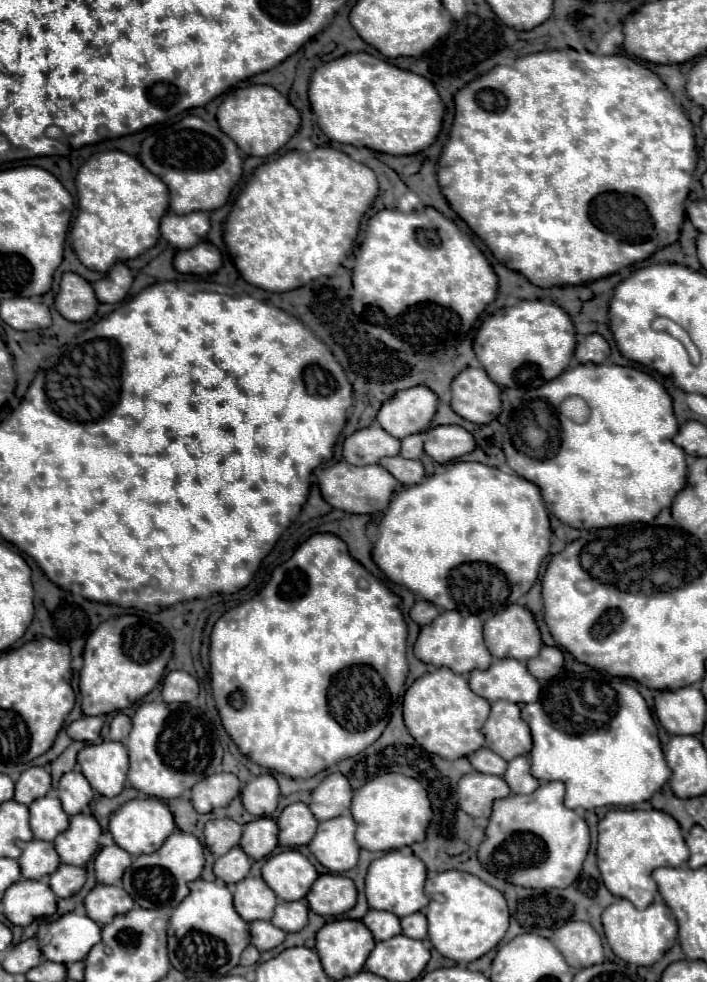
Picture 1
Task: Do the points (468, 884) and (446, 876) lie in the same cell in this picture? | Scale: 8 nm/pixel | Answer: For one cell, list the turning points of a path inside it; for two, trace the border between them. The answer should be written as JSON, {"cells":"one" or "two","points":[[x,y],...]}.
{"cells":"one","points":[[453,892]]}

